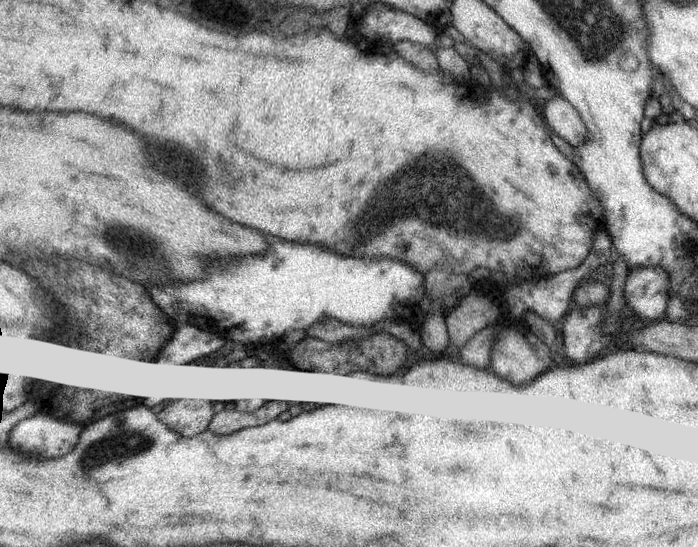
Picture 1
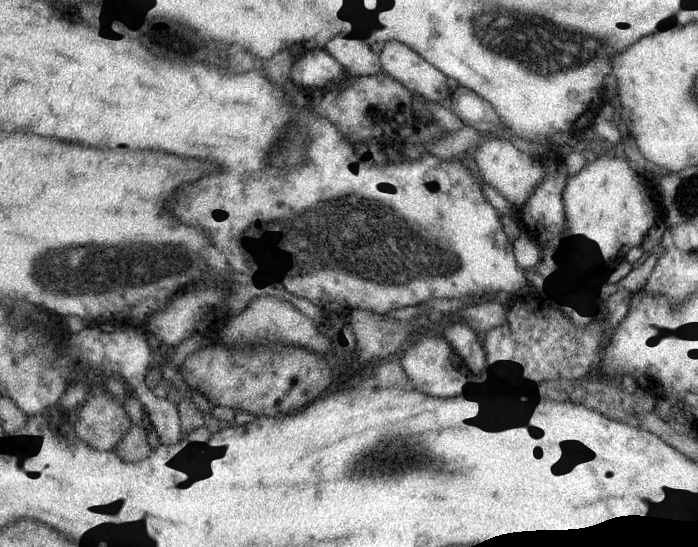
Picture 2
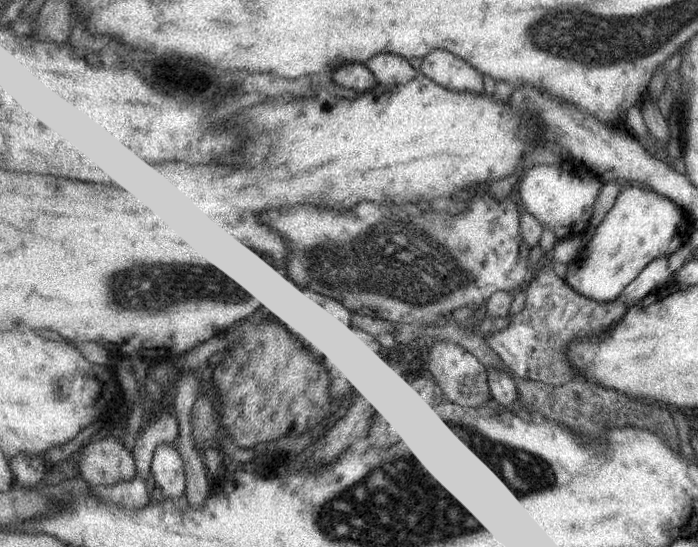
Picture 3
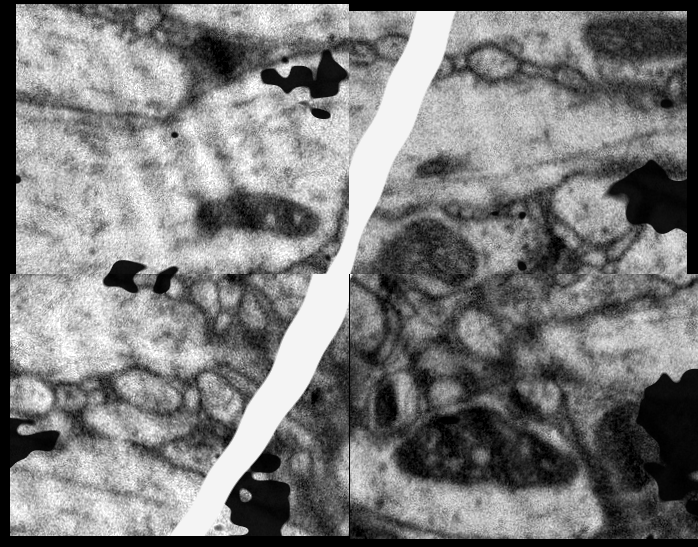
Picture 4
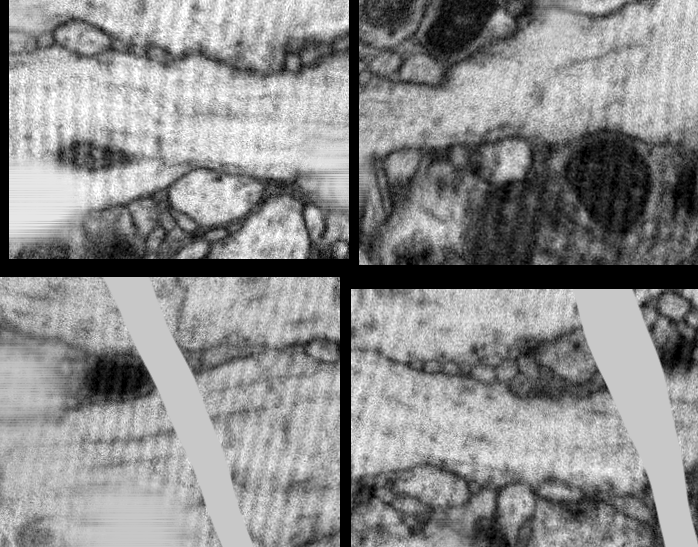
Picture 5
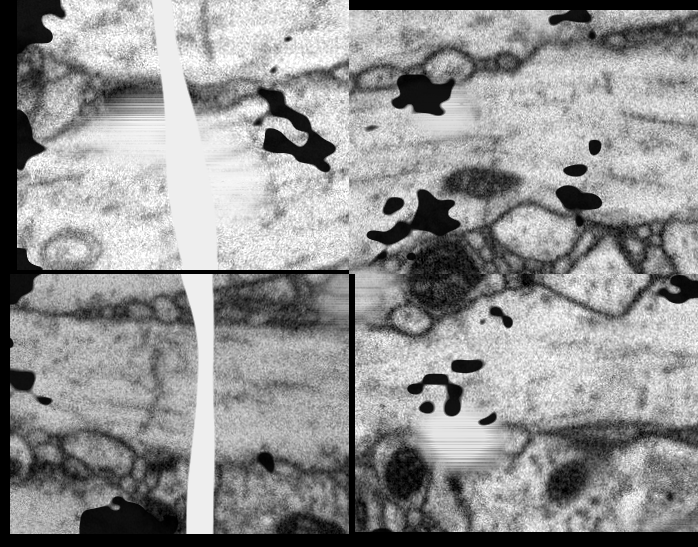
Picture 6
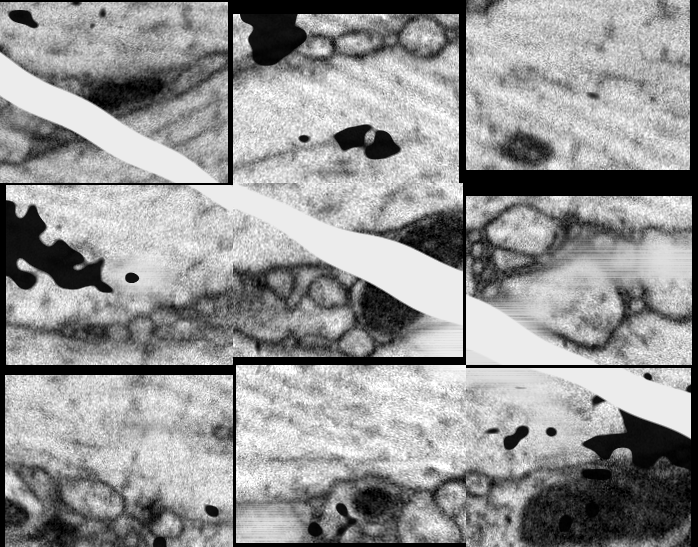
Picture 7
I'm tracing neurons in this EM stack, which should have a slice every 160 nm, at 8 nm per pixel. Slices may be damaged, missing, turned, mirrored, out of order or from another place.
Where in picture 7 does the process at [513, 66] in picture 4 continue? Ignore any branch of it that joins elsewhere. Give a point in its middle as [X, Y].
[424, 37]

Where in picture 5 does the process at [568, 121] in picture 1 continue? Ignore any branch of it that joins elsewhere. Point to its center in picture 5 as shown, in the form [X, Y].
[214, 198]

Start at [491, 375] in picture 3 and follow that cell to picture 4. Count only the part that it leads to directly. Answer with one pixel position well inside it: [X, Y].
[545, 392]

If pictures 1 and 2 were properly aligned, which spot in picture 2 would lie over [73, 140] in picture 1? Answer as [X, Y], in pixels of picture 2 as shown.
[2, 173]

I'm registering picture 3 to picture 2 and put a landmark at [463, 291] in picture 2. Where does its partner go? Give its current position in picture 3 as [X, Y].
[495, 310]

